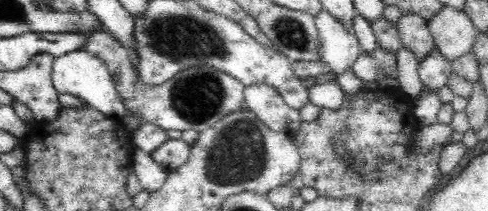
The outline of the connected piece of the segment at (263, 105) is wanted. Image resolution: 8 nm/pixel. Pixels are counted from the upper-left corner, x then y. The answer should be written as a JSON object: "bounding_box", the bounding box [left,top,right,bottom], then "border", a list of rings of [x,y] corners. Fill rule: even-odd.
{"bounding_box":[244,83,302,138],"border":[[[256,83],[244,90],[244,107],[273,132],[286,132],[289,138],[300,130],[302,121],[299,112],[286,105],[283,97],[267,84]]]}

